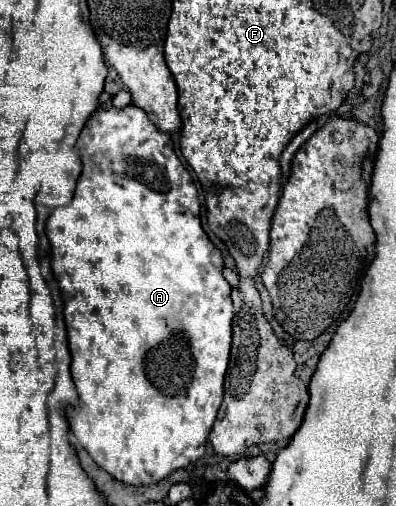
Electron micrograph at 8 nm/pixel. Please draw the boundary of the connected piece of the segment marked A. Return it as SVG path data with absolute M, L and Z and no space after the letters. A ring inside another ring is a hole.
M127 105L125 109L115 109L115 107L105 107L101 111L97 111L85 125L79 141L77 141L77 151L81 153L81 161L83 161L83 173L79 177L79 183L77 183L77 189L75 189L75 197L69 205L65 207L55 207L47 219L47 237L49 237L49 243L51 243L51 267L53 267L53 273L55 273L55 279L59 281L59 287L65 295L65 309L63 309L63 315L65 315L65 325L67 325L67 337L69 337L69 349L71 349L71 377L73 377L73 383L75 383L75 389L77 389L77 395L79 395L79 407L75 407L71 413L69 413L69 425L71 425L71 433L73 437L77 437L79 445L83 449L87 449L87 453L93 457L93 461L97 461L97 465L101 465L107 473L111 473L115 479L123 481L123 483L129 483L129 485L151 485L151 483L157 483L157 481L163 481L167 479L173 471L177 469L183 469L191 463L195 463L197 459L201 459L205 455L205 443L207 443L207 437L209 437L209 431L211 431L211 425L217 417L217 411L219 411L219 405L223 401L223 377L225 377L225 371L227 371L227 363L229 363L229 351L231 351L231 321L233 321L233 305L231 305L231 285L225 281L223 277L223 257L221 257L221 251L209 241L209 237L205 235L203 227L201 227L201 219L199 219L199 199L197 199L197 187L191 179L191 175L187 173L187 169L183 167L183 163L179 161L179 157L175 155L173 151L173 141L171 141L171 135L169 133L163 133L159 131L151 121L149 121L149 115L137 107L137 105ZM167 343L177 343L177 345L183 345L187 347L187 355L189 357L157 357L157 353L161 353L161 345L167 345Z

